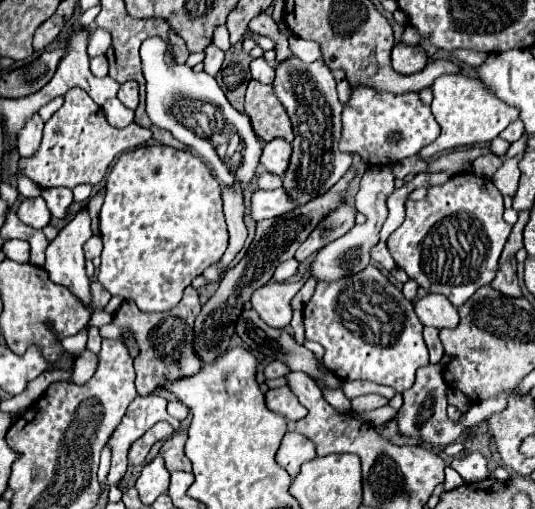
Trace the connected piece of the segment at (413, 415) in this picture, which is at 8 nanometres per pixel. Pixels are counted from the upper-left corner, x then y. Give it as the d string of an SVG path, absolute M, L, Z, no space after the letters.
M429 364L427 368L419 368L413 388L403 392L405 402L403 402L401 410L395 416L399 434L409 436L409 438L417 438L425 446L431 446L431 448L443 448L447 444L453 444L463 432L471 430L475 424L485 422L487 416L491 416L491 412L503 410L503 404L507 404L507 396L509 396L509 394L503 394L503 396L497 396L497 398L475 403L475 406L467 414L461 416L461 420L457 424L453 424L447 418L447 412L445 412L447 410L445 390L447 390L447 386L445 386L445 380L443 380L443 366L441 364Z

